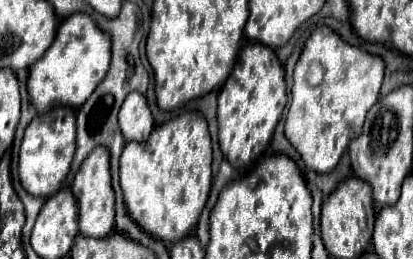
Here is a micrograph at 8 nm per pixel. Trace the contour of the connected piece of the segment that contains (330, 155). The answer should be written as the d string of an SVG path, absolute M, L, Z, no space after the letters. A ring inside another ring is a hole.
M318 27L310 35L294 69L292 101L286 117L286 137L308 169L330 173L338 165L342 153L352 141L352 135L360 131L368 109L380 95L384 67L382 57L348 45L330 27ZM312 61L320 61L326 69L324 81L316 87L310 87L306 81L306 71Z

